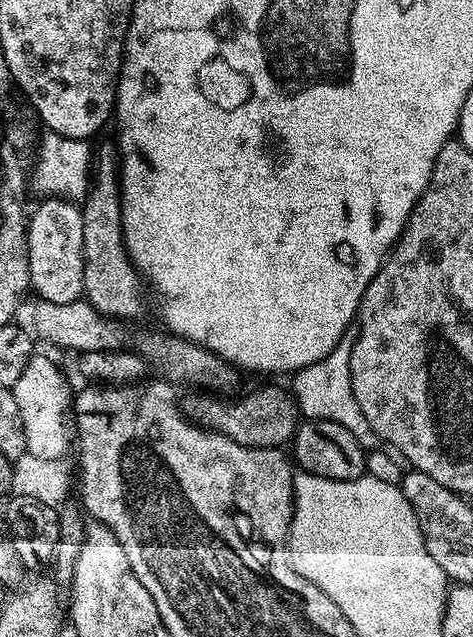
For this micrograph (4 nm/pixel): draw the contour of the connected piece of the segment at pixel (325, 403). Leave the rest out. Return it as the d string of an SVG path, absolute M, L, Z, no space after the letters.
M351 325L342 335L341 341L334 347L332 353L326 355L320 362L314 362L295 372L294 381L290 384L291 390L294 392L299 412L305 418L336 421L356 437L363 450L382 451L386 456L392 457L392 461L396 461L396 465L400 465L400 469L405 473L411 470L408 457L404 457L404 453L400 453L400 449L396 449L396 445L380 438L376 429L372 429L372 425L368 425L368 419L364 417L360 405L356 402L355 394L352 393L350 357L352 345L355 344L357 336L357 326Z

